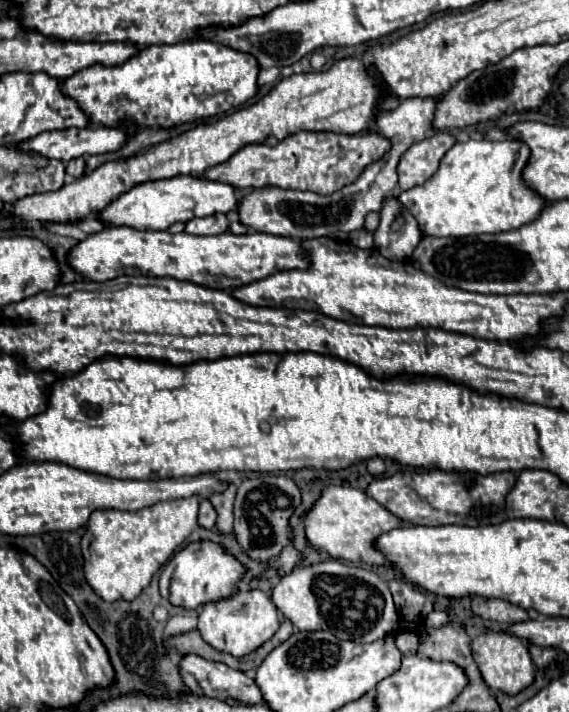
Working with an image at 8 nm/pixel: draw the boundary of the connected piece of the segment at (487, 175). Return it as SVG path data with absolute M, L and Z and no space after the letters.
M467 140L457 142L441 160L437 174L421 186L399 194L427 236L453 236L515 230L523 222L531 222L539 214L539 206L547 202L523 182L523 168L515 168L519 156L519 140Z

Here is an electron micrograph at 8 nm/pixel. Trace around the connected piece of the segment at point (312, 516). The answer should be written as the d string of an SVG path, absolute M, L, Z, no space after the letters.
M329 486L323 490L323 496L315 502L311 512L305 516L307 538L319 552L329 552L331 558L341 558L347 562L365 562L385 566L385 554L375 548L379 534L387 534L403 526L403 520L395 518L385 506L379 506L373 498L359 488L351 486Z

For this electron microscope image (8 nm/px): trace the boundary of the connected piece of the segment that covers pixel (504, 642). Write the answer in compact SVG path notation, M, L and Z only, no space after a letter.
M487 630L471 642L471 648L473 648L473 660L477 662L481 676L493 690L501 690L505 694L517 694L533 682L533 672L535 672L533 660L521 638L509 632Z

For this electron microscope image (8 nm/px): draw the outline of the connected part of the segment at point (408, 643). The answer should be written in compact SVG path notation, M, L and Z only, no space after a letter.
M399 632L397 636L395 636L395 640L397 640L397 648L401 650L401 652L415 652L417 650L417 644L419 644L419 638L417 638L417 634L415 632Z

